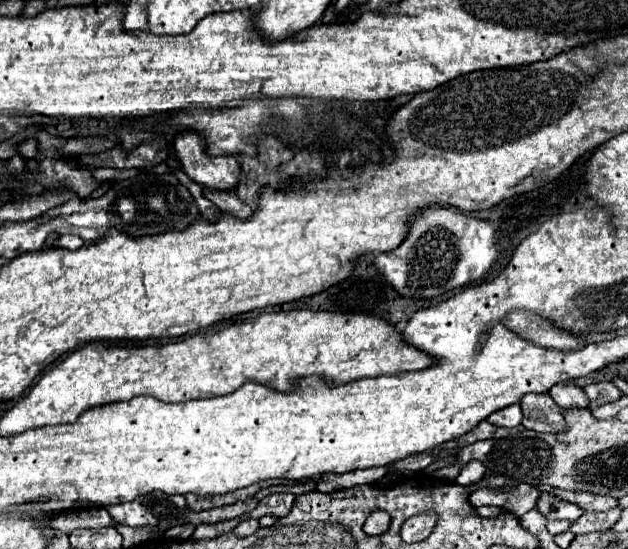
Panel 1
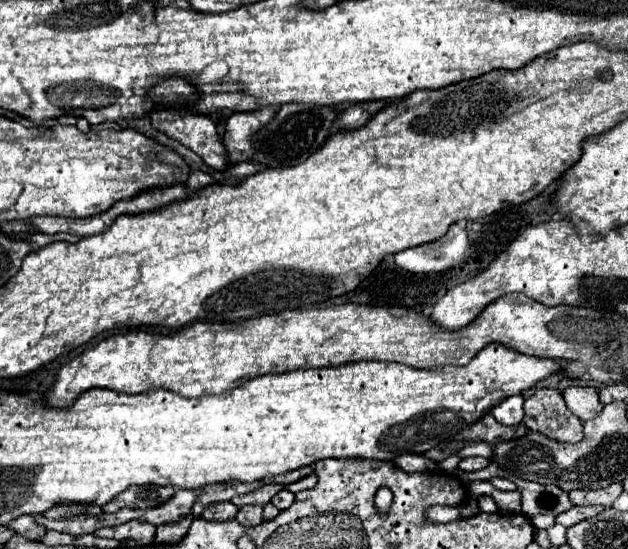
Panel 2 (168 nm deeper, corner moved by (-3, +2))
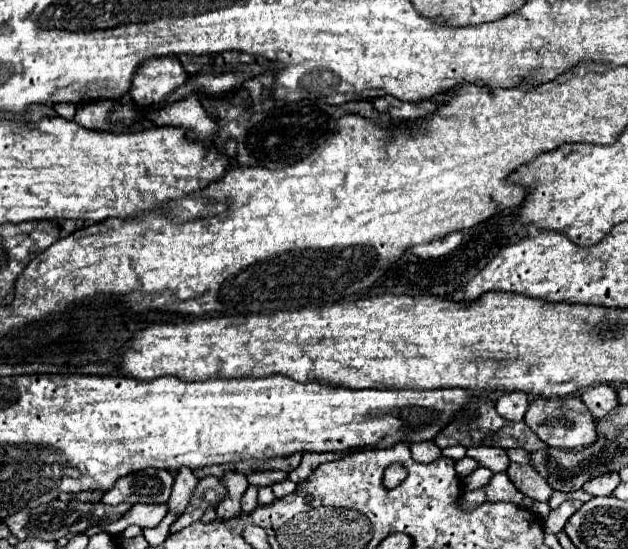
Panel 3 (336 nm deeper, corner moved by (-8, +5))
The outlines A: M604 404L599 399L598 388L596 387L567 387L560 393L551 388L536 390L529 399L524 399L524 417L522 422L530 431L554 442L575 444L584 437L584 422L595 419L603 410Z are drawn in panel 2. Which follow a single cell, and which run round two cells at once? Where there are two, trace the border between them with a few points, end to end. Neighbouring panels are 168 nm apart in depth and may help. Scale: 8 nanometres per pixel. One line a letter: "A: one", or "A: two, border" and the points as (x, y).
A: two, border (562, 393), (561, 396), (564, 403), (583, 422)

